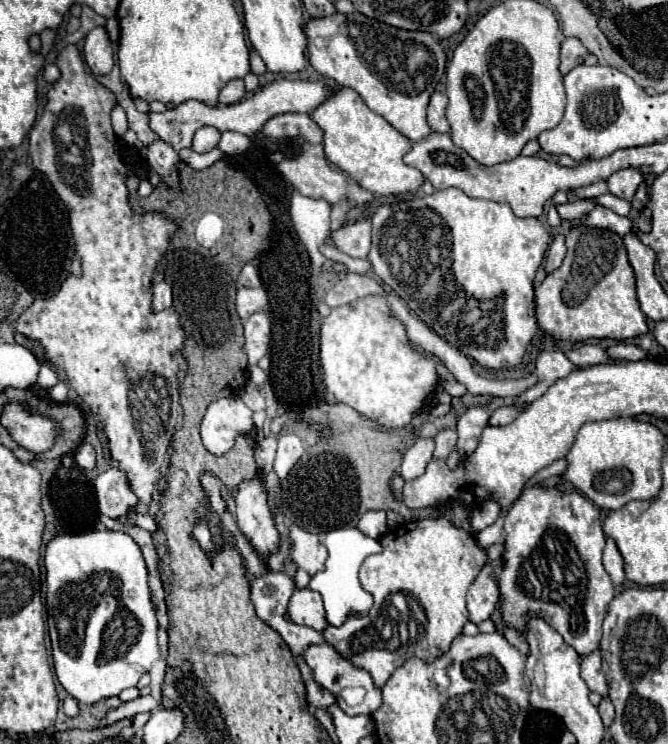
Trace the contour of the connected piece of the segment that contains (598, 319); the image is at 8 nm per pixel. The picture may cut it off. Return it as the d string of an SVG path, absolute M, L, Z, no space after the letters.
M577 226L567 234L567 254L561 268L535 290L539 328L555 340L613 338L627 340L647 332L647 318L635 296L635 276L619 234Z

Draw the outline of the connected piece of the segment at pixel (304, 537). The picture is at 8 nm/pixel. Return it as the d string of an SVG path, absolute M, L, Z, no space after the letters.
M295 524L289 526L289 536L293 540L291 558L297 564L295 584L299 588L305 588L309 584L309 578L317 570L323 570L323 564L325 564L325 558L327 558L327 550L325 550L325 546L321 544L321 540L315 534L305 532Z

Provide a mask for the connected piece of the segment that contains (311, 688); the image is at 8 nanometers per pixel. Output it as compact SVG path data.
M297 658L297 662L299 662L301 674L303 674L305 686L307 686L307 702L309 702L309 706L311 706L311 708L323 708L323 710L331 708L333 702L335 702L333 694L329 694L327 690L323 690L321 686L317 686L317 684L313 682L313 678L311 678L311 670L309 670L309 666L305 666L303 658Z

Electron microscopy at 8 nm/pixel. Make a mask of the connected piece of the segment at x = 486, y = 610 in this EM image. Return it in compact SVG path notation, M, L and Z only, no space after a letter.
M489 564L483 566L483 570L479 572L479 576L475 578L475 582L467 592L467 610L469 610L469 620L473 624L481 624L483 620L487 620L497 608L497 602L501 598L499 588L491 578L491 572L493 568Z

